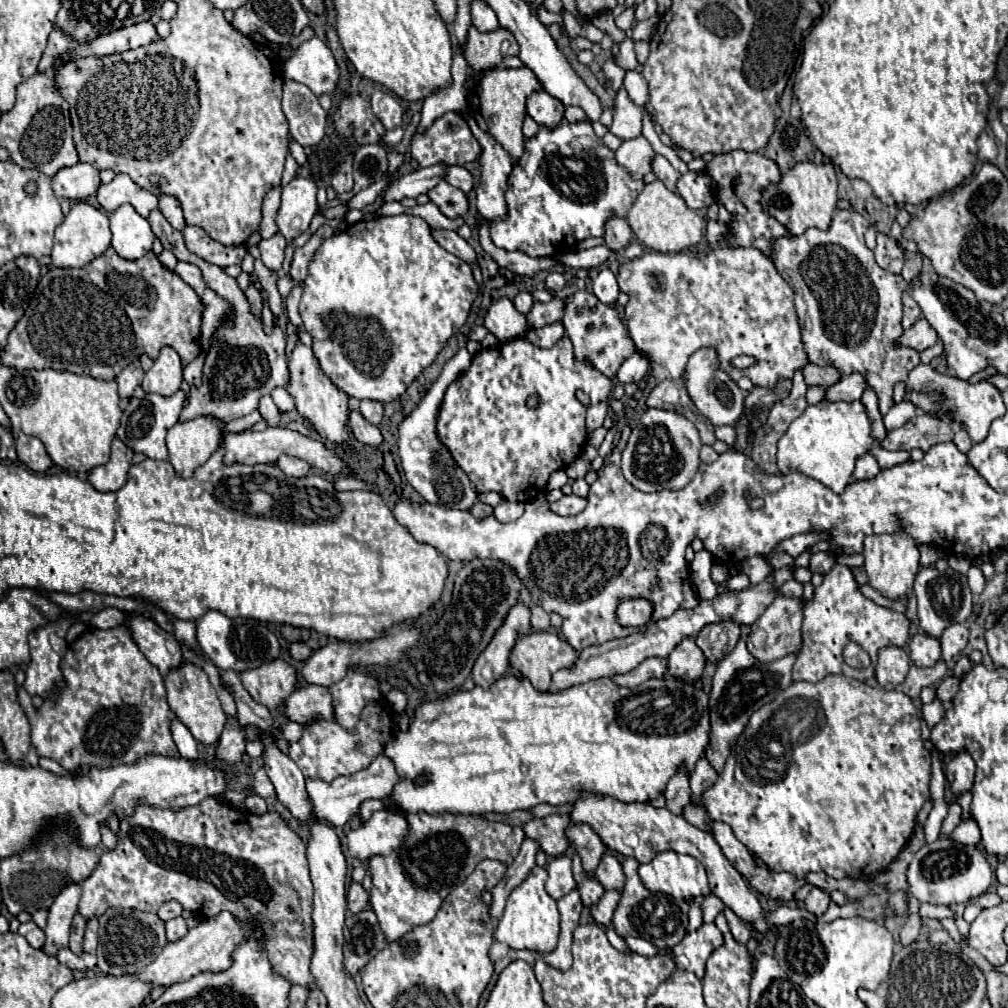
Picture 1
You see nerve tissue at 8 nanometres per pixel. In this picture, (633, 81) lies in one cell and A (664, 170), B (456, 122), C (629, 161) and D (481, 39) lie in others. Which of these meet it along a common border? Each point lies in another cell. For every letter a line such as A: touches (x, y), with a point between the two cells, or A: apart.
A: apart
B: apart
C: apart
D: apart

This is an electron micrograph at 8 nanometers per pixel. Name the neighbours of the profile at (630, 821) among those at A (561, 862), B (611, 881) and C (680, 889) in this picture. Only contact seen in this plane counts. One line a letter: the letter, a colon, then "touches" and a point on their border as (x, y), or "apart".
A: apart
B: touches (613, 852)
C: touches (690, 855)

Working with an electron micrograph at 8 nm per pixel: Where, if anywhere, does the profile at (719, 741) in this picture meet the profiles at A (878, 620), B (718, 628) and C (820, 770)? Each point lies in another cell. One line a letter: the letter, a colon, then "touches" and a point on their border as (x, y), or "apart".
A: touches (793, 667)
B: touches (730, 651)
C: touches (748, 720)

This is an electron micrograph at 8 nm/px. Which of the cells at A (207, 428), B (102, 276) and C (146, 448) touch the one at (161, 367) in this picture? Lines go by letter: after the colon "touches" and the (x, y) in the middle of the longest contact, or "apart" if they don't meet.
A: apart
B: touches (174, 351)
C: touches (161, 393)

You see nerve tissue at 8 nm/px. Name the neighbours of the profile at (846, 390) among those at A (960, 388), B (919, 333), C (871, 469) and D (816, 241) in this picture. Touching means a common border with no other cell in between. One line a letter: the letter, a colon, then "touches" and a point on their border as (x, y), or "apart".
A: apart
B: apart
C: apart
D: touches (860, 375)

